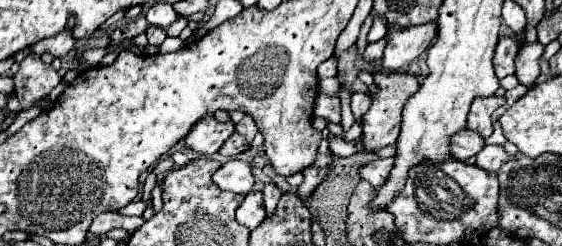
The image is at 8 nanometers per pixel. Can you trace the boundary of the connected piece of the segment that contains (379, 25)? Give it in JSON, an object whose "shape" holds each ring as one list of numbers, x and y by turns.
{"shape":[[374,18,374,24,368,32,368,42,378,42,384,36,386,36,386,22,382,18]]}

